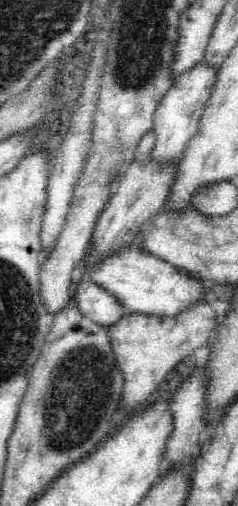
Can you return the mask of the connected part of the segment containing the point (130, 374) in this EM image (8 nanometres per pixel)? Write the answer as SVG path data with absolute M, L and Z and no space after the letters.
M201 302L181 312L175 318L129 314L123 315L115 324L107 326L115 363L124 379L121 402L125 402L127 408L145 402L149 394L157 390L157 386L181 360L190 356L195 348L207 344L207 338L215 326L216 318L217 314L209 308L209 304Z

